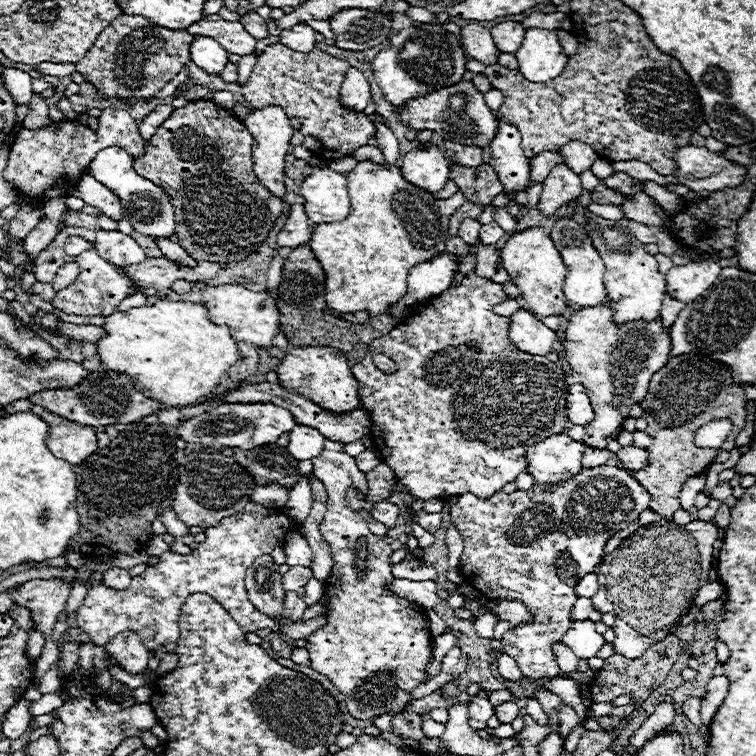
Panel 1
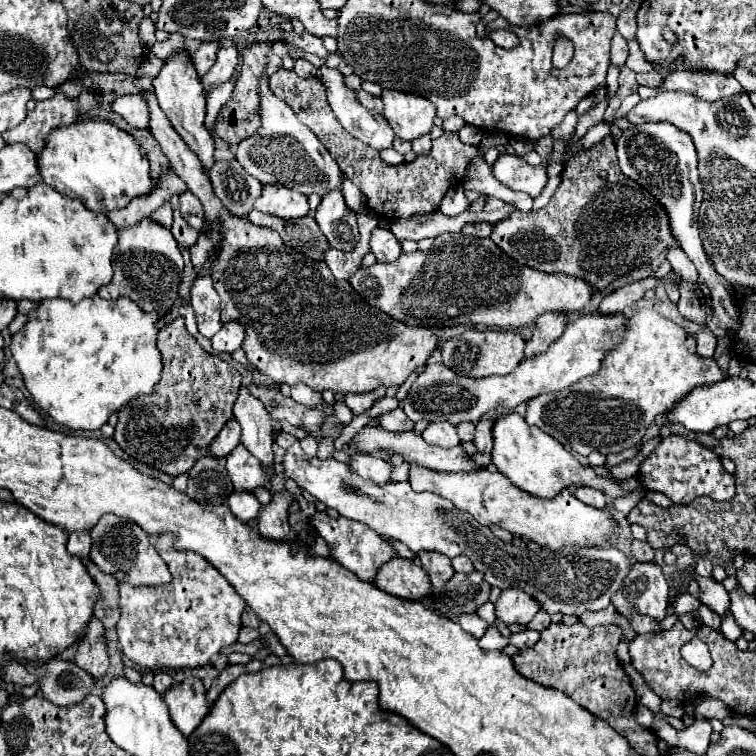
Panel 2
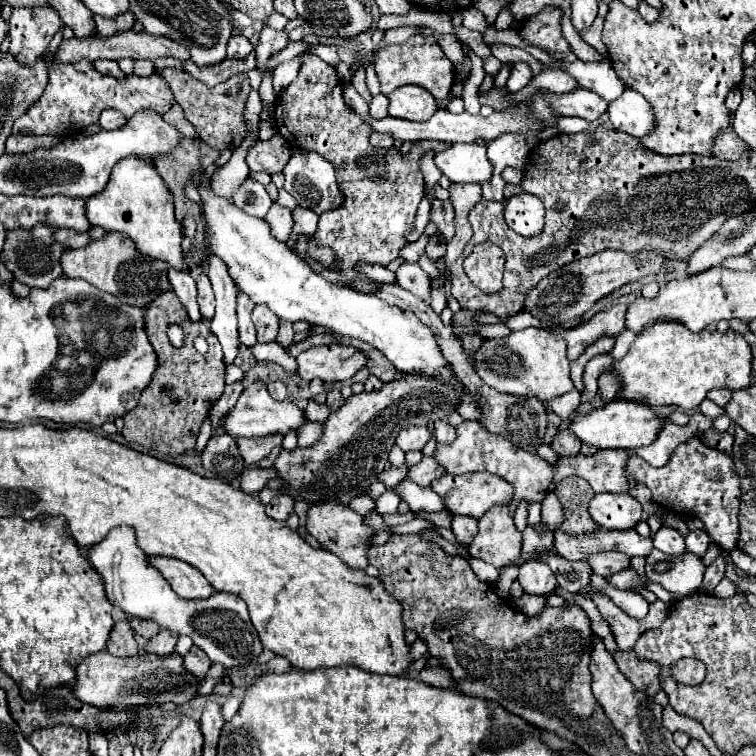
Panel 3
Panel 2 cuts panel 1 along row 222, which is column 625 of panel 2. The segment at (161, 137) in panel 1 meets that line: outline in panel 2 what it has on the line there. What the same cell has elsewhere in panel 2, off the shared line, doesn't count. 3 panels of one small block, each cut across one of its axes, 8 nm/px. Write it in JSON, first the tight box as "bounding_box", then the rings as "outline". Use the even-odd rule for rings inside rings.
{"bounding_box":[490,136,676,290],"outline":[[[610,136],[604,138],[600,144],[596,144],[594,148],[580,152],[564,166],[562,182],[542,210],[528,214],[514,210],[508,218],[494,224],[490,238],[510,258],[514,258],[524,266],[548,274],[558,274],[558,272],[568,274],[588,282],[596,290],[604,290],[612,280],[658,258],[662,252],[666,252],[670,246],[676,244],[674,236],[670,234],[668,214],[660,206],[660,202],[654,200],[654,196],[646,192],[642,186],[638,186],[634,180],[626,178],[618,168],[616,146]]]}

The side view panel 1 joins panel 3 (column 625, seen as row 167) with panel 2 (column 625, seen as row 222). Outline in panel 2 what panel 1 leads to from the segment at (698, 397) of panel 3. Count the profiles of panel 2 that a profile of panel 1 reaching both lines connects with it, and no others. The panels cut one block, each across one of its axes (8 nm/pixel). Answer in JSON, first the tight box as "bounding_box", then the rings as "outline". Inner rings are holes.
{"bounding_box":[524,308,724,456],"outline":[[[640,308],[630,316],[626,340],[618,344],[618,348],[608,352],[606,358],[602,358],[602,368],[594,376],[582,378],[570,388],[564,388],[562,392],[532,398],[528,402],[524,418],[530,426],[538,426],[540,430],[554,436],[560,444],[578,452],[580,456],[588,456],[594,450],[598,450],[600,454],[618,454],[620,450],[638,446],[654,418],[674,408],[674,404],[678,404],[678,400],[682,400],[686,392],[692,392],[700,384],[716,384],[718,380],[724,380],[724,374],[718,368],[716,360],[698,356],[696,340],[688,332],[684,332],[678,324],[670,322],[658,312]]]}

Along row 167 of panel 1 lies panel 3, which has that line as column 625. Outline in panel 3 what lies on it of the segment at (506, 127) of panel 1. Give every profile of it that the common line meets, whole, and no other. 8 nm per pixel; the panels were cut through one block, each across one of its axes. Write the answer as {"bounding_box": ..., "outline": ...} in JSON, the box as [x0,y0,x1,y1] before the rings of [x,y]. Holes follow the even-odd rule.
{"bounding_box":[590,492,642,530],"outline":[[[628,492],[596,494],[590,500],[590,514],[606,530],[630,530],[642,520],[642,506]]]}

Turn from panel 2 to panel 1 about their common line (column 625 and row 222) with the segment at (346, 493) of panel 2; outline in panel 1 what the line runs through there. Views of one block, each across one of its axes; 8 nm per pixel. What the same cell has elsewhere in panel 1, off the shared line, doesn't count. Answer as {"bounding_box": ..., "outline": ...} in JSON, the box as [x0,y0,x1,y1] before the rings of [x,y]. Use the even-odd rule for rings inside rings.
{"bounding_box":[550,216,606,308],"outline":[[[564,216],[554,222],[550,236],[552,236],[556,248],[560,248],[560,256],[564,256],[564,264],[568,264],[568,276],[564,280],[564,300],[568,304],[576,304],[580,308],[592,308],[592,306],[606,302],[606,288],[602,282],[604,262],[602,262],[598,250],[594,248],[592,240],[588,238],[588,234],[582,230],[582,226],[576,220]]]}

